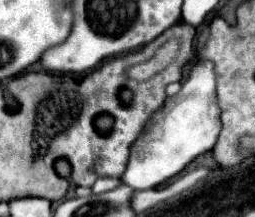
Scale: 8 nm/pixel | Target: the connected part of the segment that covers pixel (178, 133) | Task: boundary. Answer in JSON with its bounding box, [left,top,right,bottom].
[121,61,221,189]

